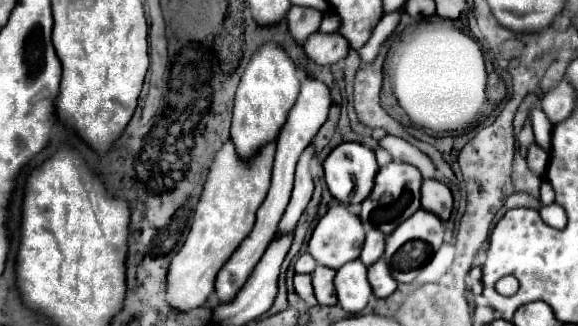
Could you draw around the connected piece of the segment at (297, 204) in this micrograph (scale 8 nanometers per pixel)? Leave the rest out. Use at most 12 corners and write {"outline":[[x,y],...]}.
{"outline":[[307,146],[295,172],[295,188],[275,238],[295,230],[311,200],[309,172],[313,148]]}

